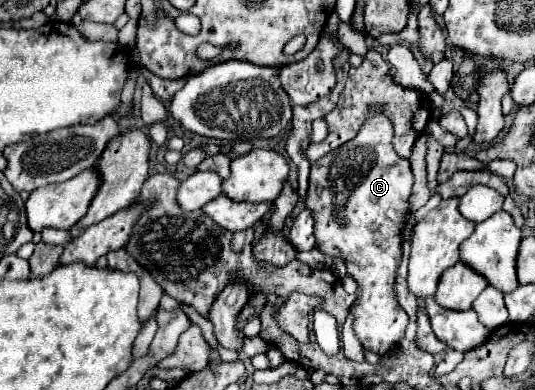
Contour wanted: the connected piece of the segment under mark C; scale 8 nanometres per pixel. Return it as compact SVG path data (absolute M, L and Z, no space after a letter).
M382 113L370 115L354 139L330 151L310 167L306 207L312 209L312 213L316 213L316 247L326 255L340 255L346 261L348 275L352 275L358 281L360 291L356 295L356 305L352 309L356 317L354 333L364 347L376 351L378 355L386 355L388 351L396 349L396 341L400 341L408 325L408 315L398 305L394 295L394 277L402 257L400 235L408 217L408 199L412 195L412 183L414 175L410 169L410 161L398 157L392 149L392 123Z

